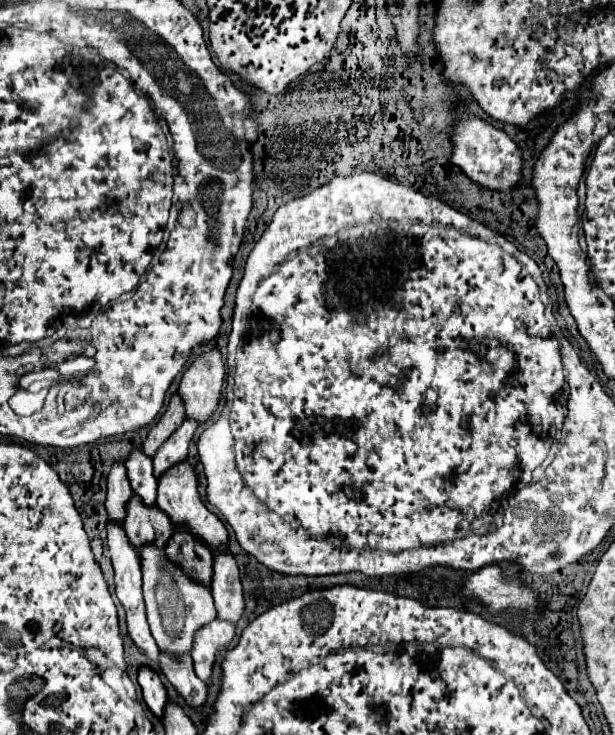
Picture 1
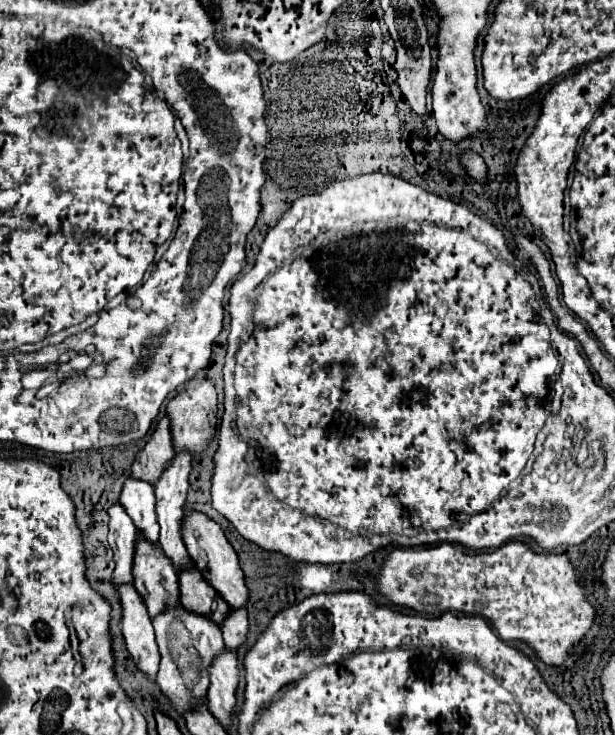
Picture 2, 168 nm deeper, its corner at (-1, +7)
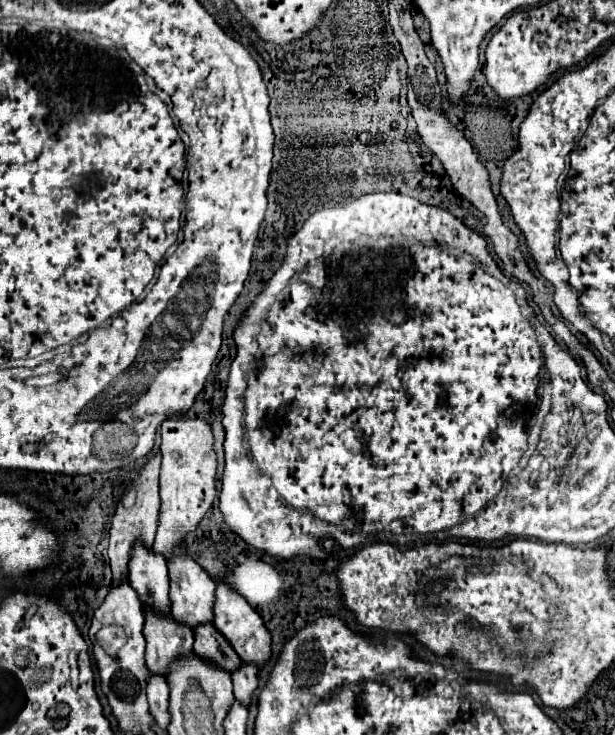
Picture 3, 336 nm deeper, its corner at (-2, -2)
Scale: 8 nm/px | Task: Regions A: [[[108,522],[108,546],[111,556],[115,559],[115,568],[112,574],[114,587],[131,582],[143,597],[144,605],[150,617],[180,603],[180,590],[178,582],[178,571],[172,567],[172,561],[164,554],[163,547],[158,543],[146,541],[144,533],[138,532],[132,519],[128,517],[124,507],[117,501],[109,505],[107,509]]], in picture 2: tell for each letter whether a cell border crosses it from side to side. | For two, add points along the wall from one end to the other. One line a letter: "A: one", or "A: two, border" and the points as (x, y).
A: two, border (138, 532), (135, 537), (133, 564), (131, 567), (133, 582)

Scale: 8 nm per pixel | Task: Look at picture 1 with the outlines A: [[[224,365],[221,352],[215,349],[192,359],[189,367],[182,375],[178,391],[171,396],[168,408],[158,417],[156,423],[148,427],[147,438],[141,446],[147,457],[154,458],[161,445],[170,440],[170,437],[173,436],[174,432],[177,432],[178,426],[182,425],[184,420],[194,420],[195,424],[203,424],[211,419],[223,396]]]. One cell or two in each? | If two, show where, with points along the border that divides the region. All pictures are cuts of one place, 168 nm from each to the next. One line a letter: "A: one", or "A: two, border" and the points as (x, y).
A: two, border (175, 394), (182, 403), (185, 419)

